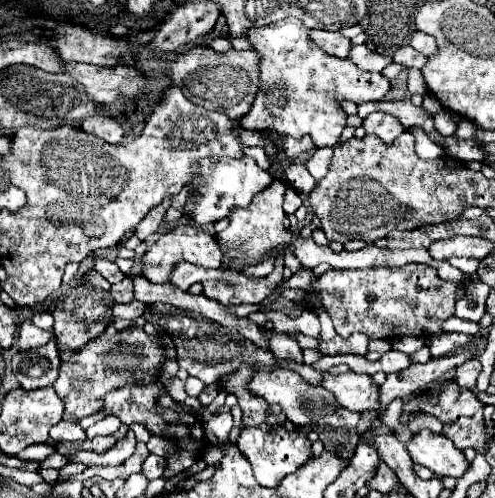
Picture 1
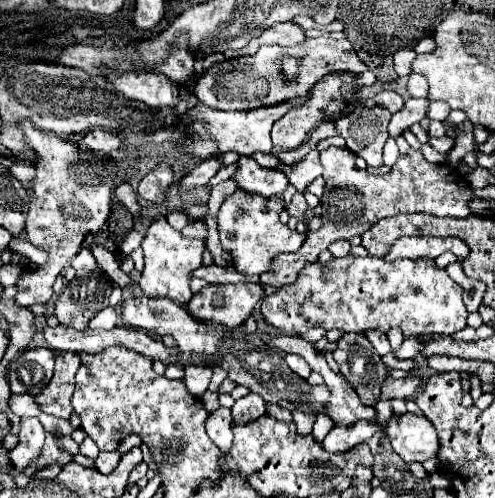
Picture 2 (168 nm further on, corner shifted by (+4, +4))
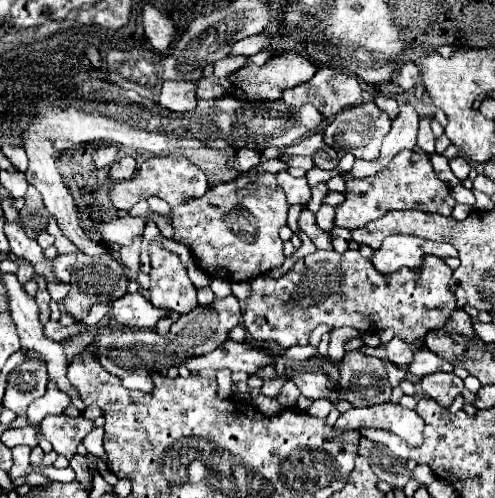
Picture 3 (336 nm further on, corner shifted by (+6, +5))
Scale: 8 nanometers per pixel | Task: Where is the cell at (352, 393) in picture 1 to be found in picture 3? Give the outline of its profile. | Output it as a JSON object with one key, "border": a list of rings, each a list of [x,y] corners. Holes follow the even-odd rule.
{"border":[[[428,374],[422,380],[418,380],[420,390],[434,398],[440,400],[440,404],[452,404],[452,400],[462,392],[464,382],[454,374]]]}

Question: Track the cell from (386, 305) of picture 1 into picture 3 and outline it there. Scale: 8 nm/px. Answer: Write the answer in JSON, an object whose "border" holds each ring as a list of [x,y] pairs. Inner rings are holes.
{"border":[[[316,250],[300,258],[292,266],[292,270],[278,280],[266,274],[250,280],[252,296],[248,296],[246,300],[244,326],[254,340],[260,340],[260,342],[274,340],[284,348],[290,348],[296,344],[306,346],[310,332],[318,324],[328,324],[330,328],[352,326],[362,332],[391,328],[402,340],[416,340],[416,336],[424,336],[430,330],[444,328],[452,312],[456,310],[456,294],[450,290],[450,278],[452,278],[452,270],[444,264],[444,260],[430,254],[424,256],[424,262],[420,268],[400,268],[398,272],[384,276],[374,268],[374,264],[368,258],[362,258],[358,250],[346,250],[344,254],[334,250],[332,252]]]}

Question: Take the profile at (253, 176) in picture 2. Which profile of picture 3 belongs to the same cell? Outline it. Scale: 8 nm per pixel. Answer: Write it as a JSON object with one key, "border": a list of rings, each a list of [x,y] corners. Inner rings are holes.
{"border":[[[276,172],[274,174],[280,188],[286,192],[288,204],[306,204],[310,200],[310,188],[306,178],[292,178],[288,172]]]}

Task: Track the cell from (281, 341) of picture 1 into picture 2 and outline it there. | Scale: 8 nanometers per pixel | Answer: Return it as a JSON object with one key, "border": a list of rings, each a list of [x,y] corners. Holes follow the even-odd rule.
{"border":[[[284,355],[284,359],[286,359],[288,367],[290,367],[298,377],[302,377],[302,379],[308,379],[308,377],[310,377],[312,369],[310,369],[310,365],[306,365],[306,361],[302,361],[302,357],[298,357],[298,355]]]}

